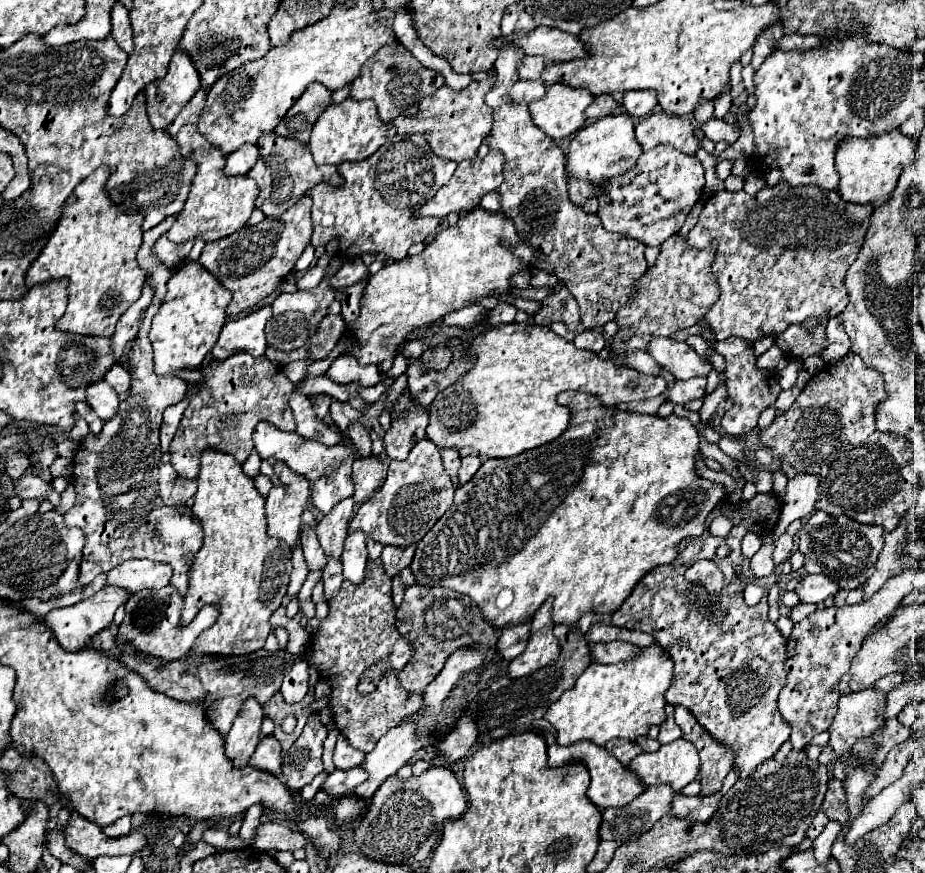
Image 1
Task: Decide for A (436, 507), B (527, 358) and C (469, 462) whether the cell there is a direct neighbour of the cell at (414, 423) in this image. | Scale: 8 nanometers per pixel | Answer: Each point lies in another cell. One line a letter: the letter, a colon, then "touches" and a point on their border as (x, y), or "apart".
A: touches (408, 451)
B: touches (427, 423)
C: apart

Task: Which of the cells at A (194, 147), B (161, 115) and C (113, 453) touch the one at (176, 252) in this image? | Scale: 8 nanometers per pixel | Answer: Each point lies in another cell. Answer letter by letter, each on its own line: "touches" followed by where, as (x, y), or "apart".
A: touches (178, 242)
B: apart
C: touches (157, 259)

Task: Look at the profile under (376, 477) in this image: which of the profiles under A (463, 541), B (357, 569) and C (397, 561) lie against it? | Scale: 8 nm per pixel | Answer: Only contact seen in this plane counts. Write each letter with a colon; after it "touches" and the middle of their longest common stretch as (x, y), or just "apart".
A: apart
B: apart
C: apart

